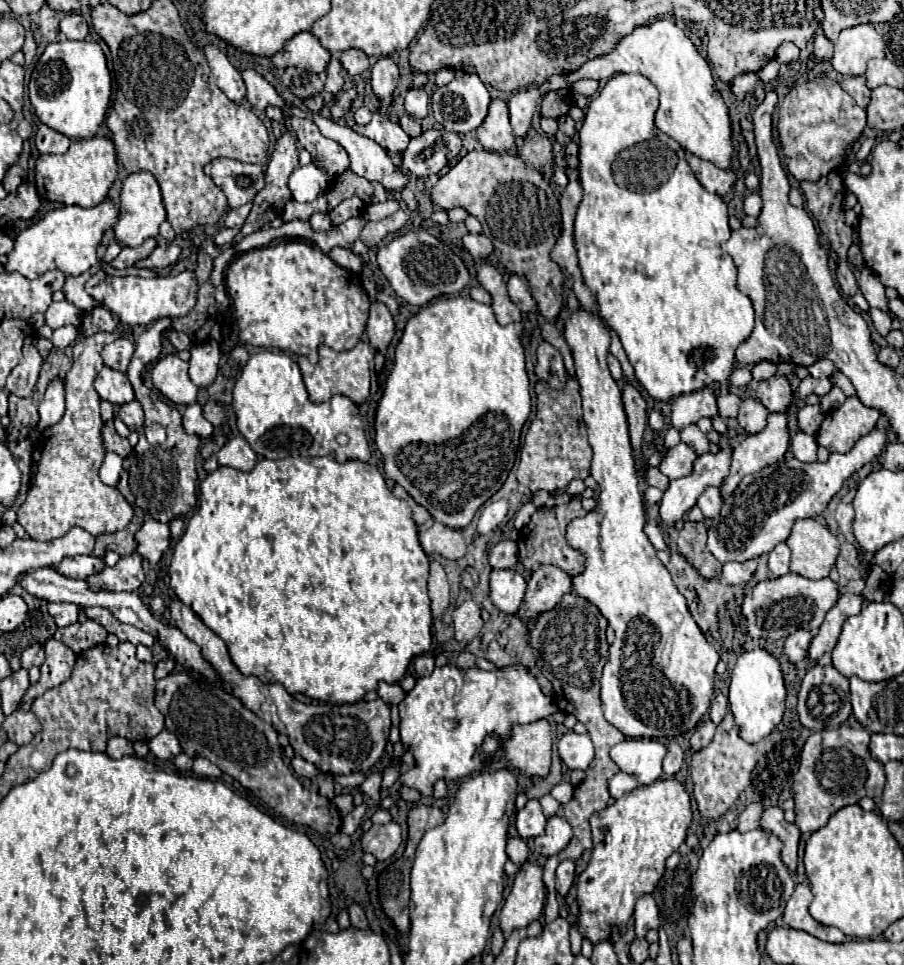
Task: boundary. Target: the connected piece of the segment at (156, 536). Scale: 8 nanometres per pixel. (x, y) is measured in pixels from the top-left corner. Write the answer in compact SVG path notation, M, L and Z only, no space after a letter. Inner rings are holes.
M148 518L142 528L136 532L136 552L150 564L156 564L162 556L162 552L170 546L170 528L168 524L156 522L154 518Z

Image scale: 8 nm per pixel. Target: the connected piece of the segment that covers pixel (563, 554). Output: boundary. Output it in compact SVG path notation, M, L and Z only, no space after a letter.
M572 500L572 502L556 506L556 508L538 508L534 512L532 520L520 530L520 536L518 536L520 562L526 566L526 570L534 572L536 566L554 564L554 566L562 568L568 576L580 574L580 570L584 570L584 554L580 554L580 550L572 550L568 546L564 530L574 518L580 518L582 514L586 514L586 510L580 506L578 500Z

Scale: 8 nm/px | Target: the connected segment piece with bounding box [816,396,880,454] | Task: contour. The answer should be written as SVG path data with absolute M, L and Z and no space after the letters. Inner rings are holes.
M850 396L838 410L824 416L816 442L828 452L844 454L856 444L856 438L862 438L876 426L878 418L878 410L864 406L858 396Z

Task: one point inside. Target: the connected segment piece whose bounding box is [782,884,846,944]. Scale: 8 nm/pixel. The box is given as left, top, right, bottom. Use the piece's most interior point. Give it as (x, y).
(796, 915)

